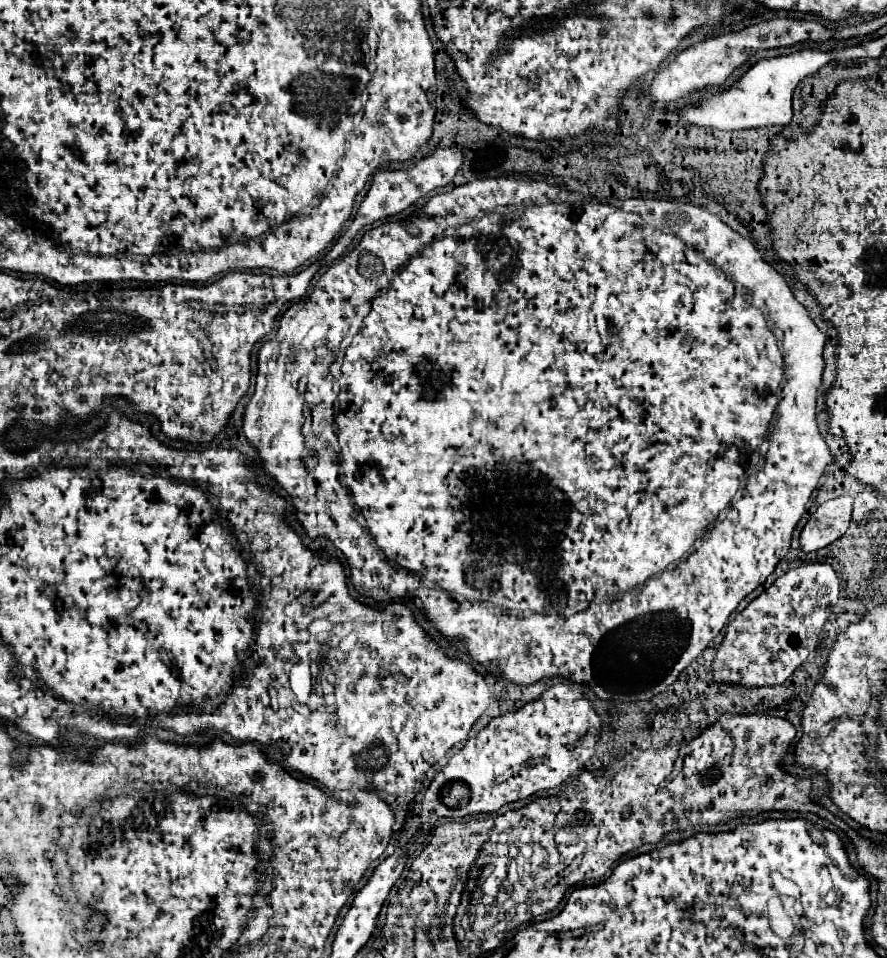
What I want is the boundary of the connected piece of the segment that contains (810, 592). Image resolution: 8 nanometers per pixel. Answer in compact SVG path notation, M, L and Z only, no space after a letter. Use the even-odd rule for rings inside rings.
M804 563L778 577L766 591L762 591L736 619L728 625L728 633L718 647L714 667L714 679L722 683L740 683L744 687L762 687L784 683L796 669L808 659L818 645L820 631L832 613L832 601L838 601L840 581L828 563Z

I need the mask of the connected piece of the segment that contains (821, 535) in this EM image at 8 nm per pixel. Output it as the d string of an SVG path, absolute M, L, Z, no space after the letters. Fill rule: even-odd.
M836 497L822 503L802 527L800 549L806 553L818 551L840 539L850 525L850 515L852 515L852 497Z

